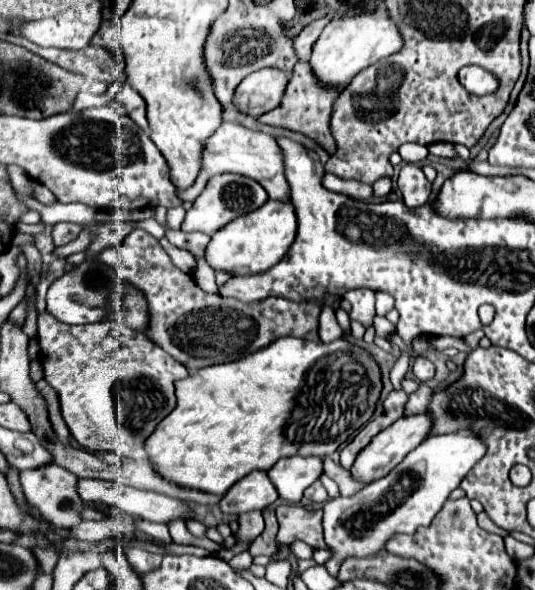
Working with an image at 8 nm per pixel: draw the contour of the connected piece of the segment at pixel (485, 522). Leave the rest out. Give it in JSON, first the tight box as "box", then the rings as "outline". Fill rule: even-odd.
{"box":[478,511,508,537],"outline":[[[484,511],[478,515],[478,525],[480,525],[482,529],[490,531],[490,533],[496,533],[496,535],[502,535],[502,537],[504,537],[504,535],[508,535],[508,531],[500,529],[498,525],[494,525],[494,523],[492,523],[492,519],[490,519],[490,517],[488,517]]]}

